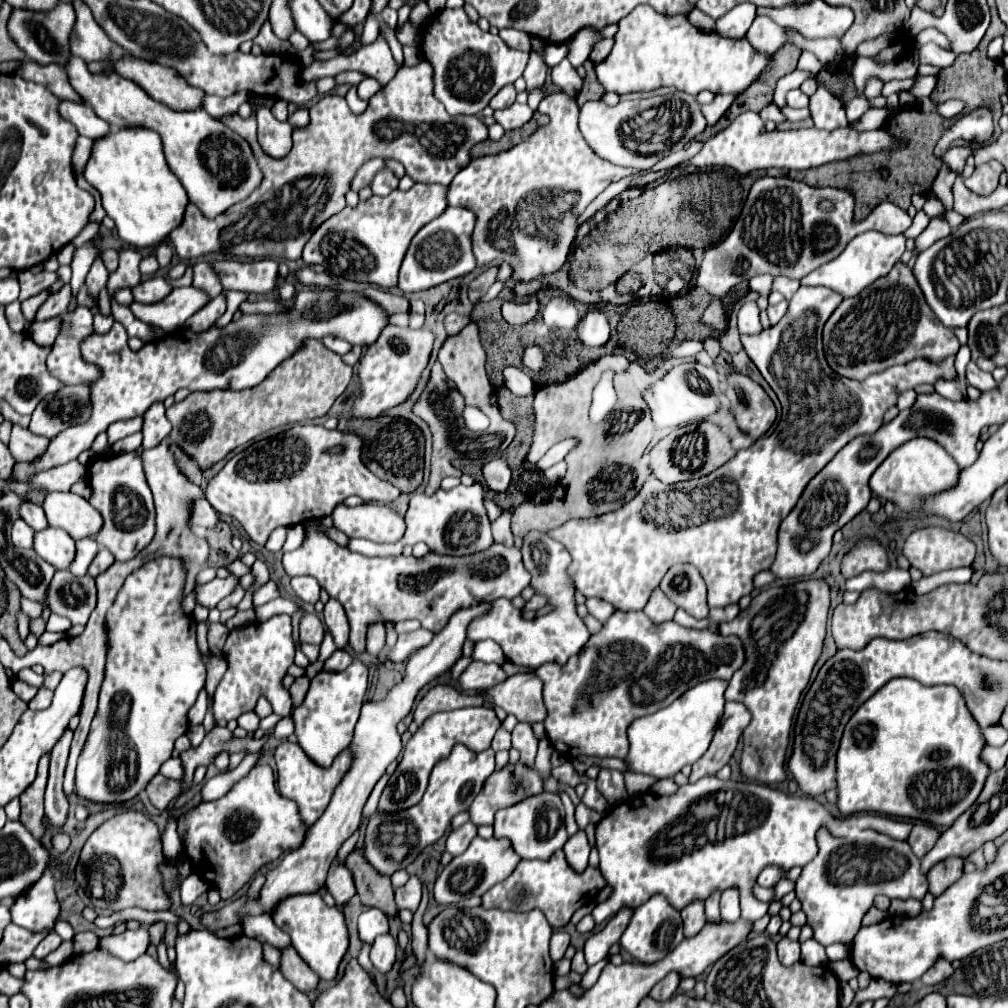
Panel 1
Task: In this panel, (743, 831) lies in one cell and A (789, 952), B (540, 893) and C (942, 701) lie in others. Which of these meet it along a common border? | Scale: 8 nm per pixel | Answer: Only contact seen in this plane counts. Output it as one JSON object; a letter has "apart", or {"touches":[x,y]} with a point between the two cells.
{"A":"apart","B":{"touches":[602,875]},"C":{"touches":[851,814]}}

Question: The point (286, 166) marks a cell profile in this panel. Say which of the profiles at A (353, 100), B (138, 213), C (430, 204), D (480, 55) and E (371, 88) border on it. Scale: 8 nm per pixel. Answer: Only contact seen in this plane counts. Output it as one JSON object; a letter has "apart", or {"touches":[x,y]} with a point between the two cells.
{"A":{"touches":[353,111]},"B":{"touches":[180,220]},"C":{"touches":[317,227]},"D":{"touches":[438,99]},"E":{"touches":[375,93]}}

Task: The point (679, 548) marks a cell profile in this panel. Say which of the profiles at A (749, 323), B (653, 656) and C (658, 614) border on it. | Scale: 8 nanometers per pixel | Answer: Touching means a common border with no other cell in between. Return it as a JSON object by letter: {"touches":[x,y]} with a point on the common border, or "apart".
{"A":{"touches":[751,333]},"B":{"touches":[628,610]},"C":{"touches":[648,597]}}

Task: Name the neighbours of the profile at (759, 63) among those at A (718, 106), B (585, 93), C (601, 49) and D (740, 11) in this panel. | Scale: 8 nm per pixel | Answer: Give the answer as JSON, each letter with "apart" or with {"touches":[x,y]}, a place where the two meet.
{"A":{"touches":[725,92]},"B":{"touches":[598,79]},"C":{"touches":[609,53]},"D":{"touches":[728,37]}}

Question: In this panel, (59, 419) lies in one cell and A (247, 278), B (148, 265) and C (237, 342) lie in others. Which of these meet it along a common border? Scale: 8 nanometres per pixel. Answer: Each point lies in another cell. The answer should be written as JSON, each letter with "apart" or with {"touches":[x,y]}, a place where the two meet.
{"A":"apart","B":"apart","C":{"touches":[82,422]}}

